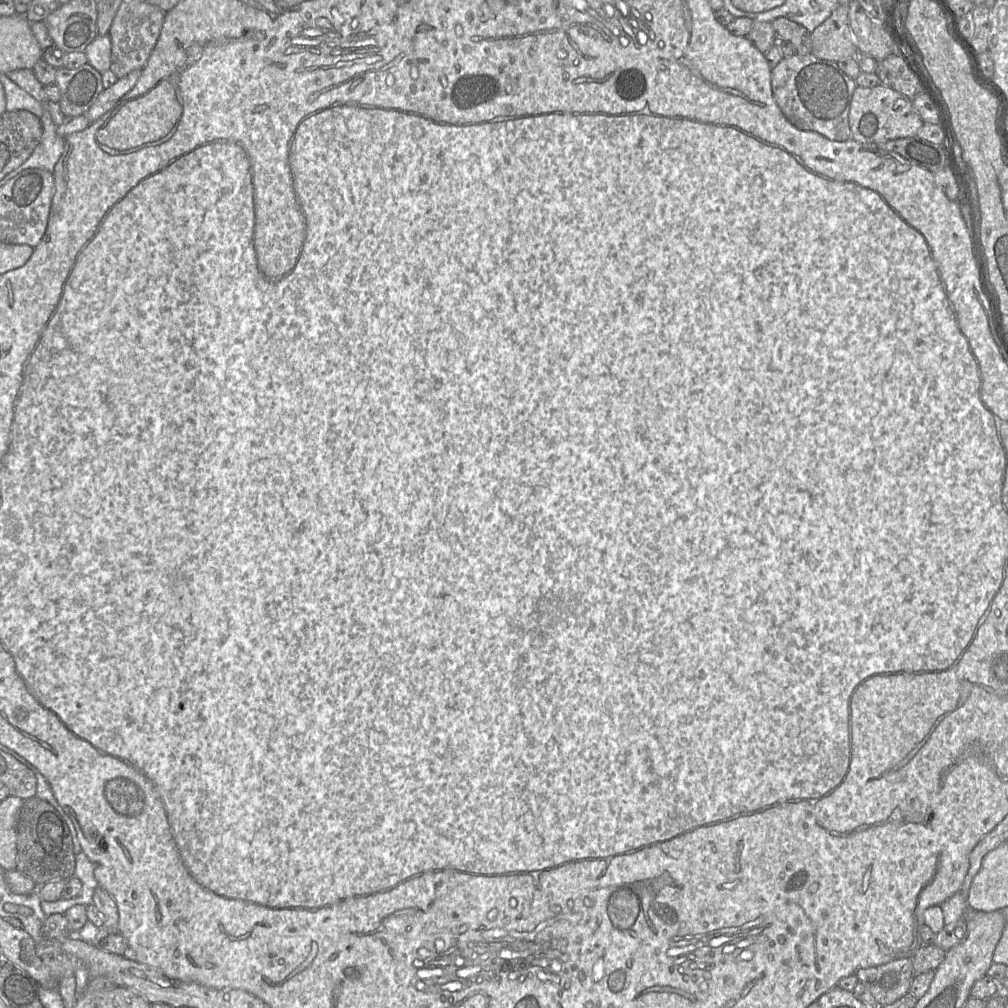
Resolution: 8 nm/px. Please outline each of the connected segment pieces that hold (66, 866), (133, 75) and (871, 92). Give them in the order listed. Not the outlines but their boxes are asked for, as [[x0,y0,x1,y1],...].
[[16,795,83,892],[85,70,142,123],[849,84,924,144]]

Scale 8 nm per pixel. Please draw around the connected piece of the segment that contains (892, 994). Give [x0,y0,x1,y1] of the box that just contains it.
[858,958,914,1006]

